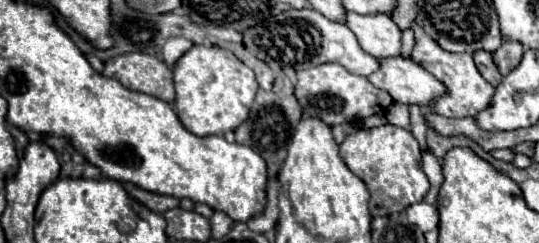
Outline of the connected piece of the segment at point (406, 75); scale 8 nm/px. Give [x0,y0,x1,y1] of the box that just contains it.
[368,57,446,105]

